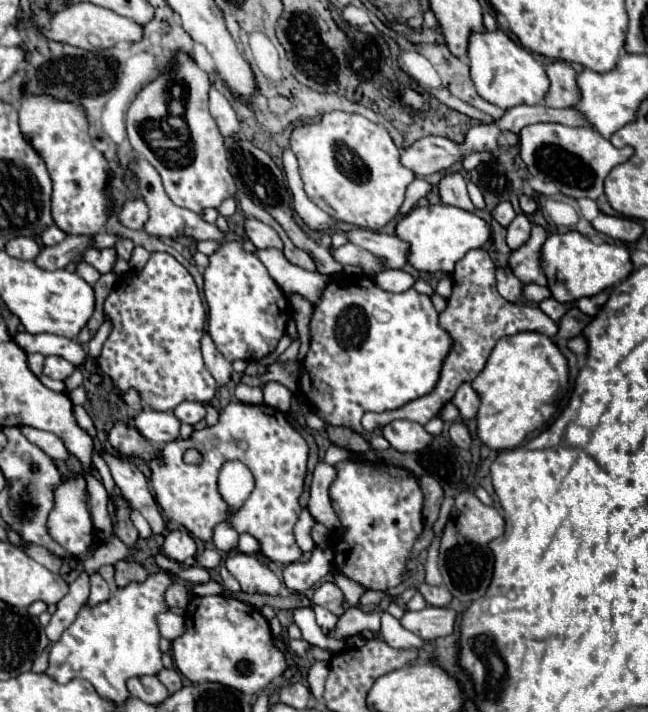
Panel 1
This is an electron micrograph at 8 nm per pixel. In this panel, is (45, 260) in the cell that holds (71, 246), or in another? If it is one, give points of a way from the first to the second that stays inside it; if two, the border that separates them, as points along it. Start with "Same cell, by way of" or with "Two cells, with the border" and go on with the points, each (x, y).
Same cell, by way of (45, 258)

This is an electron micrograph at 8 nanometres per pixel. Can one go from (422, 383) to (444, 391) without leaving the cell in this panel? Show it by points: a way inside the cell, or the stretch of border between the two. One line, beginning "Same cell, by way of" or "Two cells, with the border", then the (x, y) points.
Two cells, with the border (405, 405), (410, 401), (414, 401), (414, 399), (418, 399), (418, 397), (428, 395), (428, 393), (434, 390), (434, 387), (438, 384), (444, 362)

